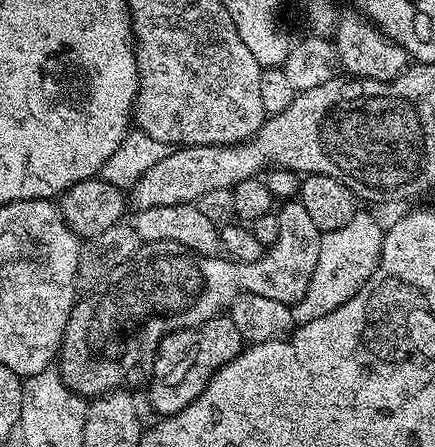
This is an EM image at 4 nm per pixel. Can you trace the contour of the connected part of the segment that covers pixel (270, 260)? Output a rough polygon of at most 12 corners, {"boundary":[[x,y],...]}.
{"boundary":[[301,200],[259,262],[147,242],[79,297],[60,373],[94,400],[239,294],[295,304],[320,240]]}

